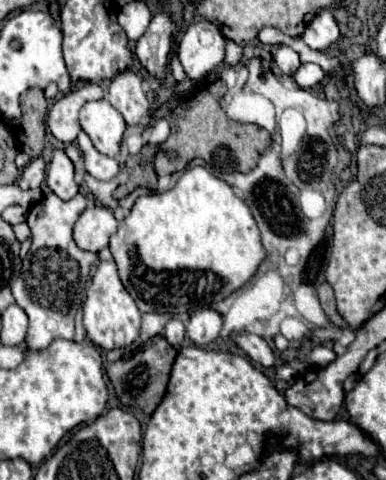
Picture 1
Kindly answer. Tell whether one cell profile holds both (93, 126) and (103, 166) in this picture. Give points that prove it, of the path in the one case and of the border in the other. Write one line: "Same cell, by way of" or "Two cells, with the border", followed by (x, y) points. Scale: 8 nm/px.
Two cells, with the border (81, 130), (84, 130), (84, 133), (90, 137), (90, 141), (92, 141), (96, 151), (108, 155), (108, 157), (118, 159)

